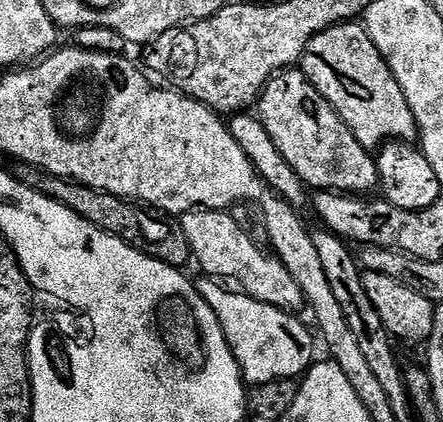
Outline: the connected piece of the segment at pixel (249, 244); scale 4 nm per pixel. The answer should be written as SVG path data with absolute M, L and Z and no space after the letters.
M198 208L180 213L179 219L181 229L187 234L192 259L195 264L197 260L204 275L232 282L248 296L254 296L259 302L267 302L271 306L283 309L284 312L296 313L297 307L306 303L299 282L291 278L287 266L283 266L283 262L278 260L276 255L270 254L243 230L239 230L239 222L235 222L235 218L228 211Z

